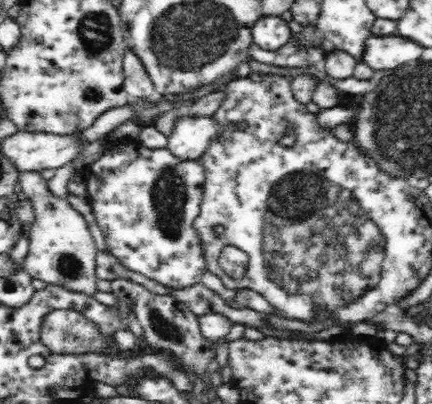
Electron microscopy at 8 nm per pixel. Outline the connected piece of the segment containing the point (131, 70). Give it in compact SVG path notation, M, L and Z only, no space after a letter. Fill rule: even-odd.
M126 48L123 60L124 90L130 98L150 99L158 98L154 83L149 73L140 61L140 57Z

